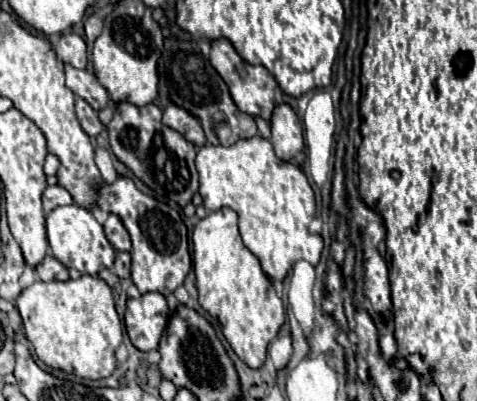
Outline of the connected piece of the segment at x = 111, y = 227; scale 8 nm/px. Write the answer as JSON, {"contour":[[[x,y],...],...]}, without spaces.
{"contour":[[[109,214],[109,218],[107,218],[107,222],[103,224],[103,228],[105,228],[107,240],[111,242],[111,246],[113,246],[115,250],[123,250],[123,252],[129,252],[129,250],[131,250],[129,234],[127,234],[125,226],[119,222],[119,216]]]}

